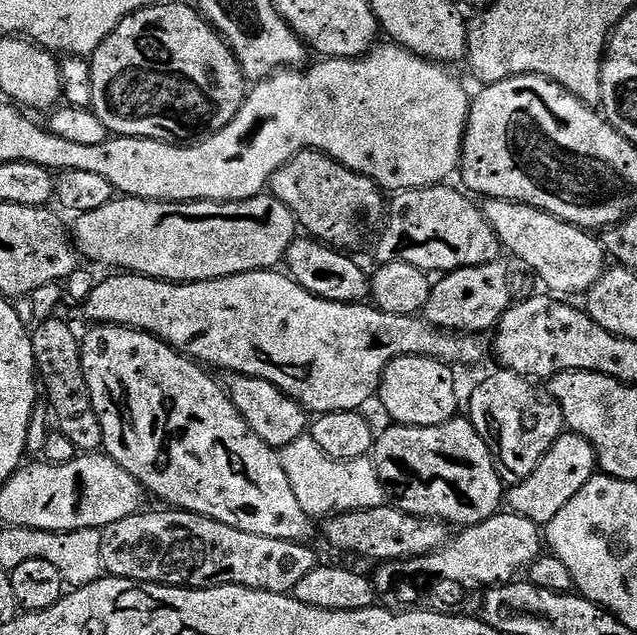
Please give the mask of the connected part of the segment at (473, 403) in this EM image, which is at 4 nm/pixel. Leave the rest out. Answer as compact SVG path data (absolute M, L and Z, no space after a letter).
M498 369L495 375L490 375L470 395L470 424L484 437L488 449L494 458L498 476L503 484L513 485L524 481L540 465L540 461L552 449L554 442L564 433L566 418L562 416L560 405L549 394L537 391L527 376L518 375L509 369Z

